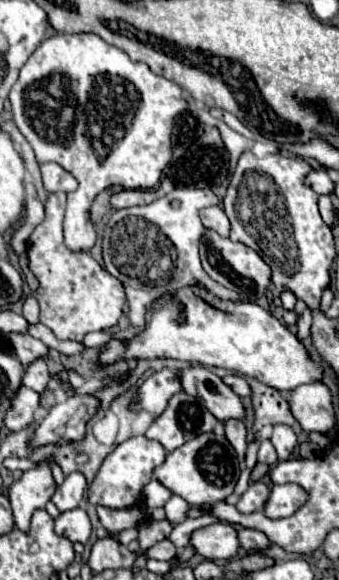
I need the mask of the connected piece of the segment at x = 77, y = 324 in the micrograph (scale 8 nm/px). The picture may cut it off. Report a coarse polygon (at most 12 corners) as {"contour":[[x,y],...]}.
{"contour":[[66,195],[28,239],[40,323],[82,341],[112,329],[122,283],[64,245]]}

